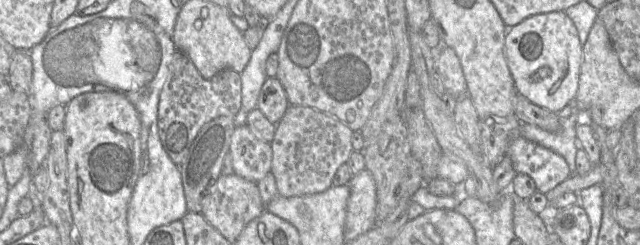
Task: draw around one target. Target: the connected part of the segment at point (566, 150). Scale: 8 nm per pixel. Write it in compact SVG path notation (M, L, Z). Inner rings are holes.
M575 110L567 118L560 118L560 129L549 132L536 125L521 123L519 134L524 138L548 148L561 155L567 162L572 174L577 174L575 160L579 148L576 126L580 123L591 123L584 111Z

